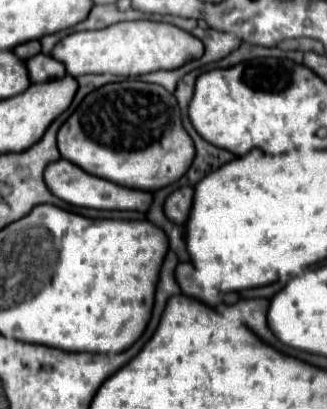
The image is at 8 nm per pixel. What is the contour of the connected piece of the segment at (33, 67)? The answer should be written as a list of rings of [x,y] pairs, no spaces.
[[[37,54],[29,60],[25,60],[25,66],[27,66],[27,72],[29,72],[29,80],[33,84],[65,76],[65,66],[61,62],[57,62],[55,58],[47,56],[47,54]]]

